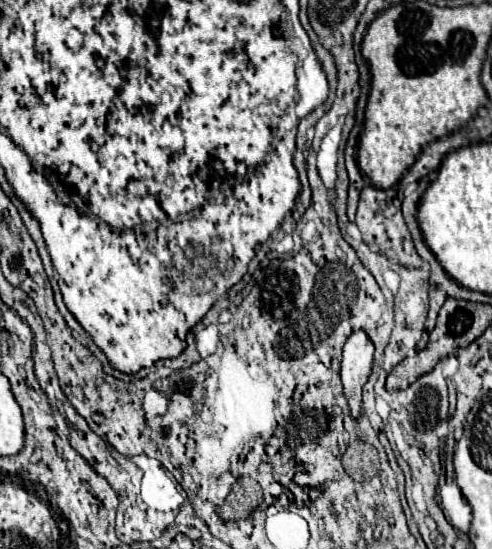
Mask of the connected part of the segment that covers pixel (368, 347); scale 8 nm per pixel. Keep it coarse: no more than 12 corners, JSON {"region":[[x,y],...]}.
{"region":[[366,332],[344,344],[342,384],[352,418],[362,416],[362,388],[374,344]]}

